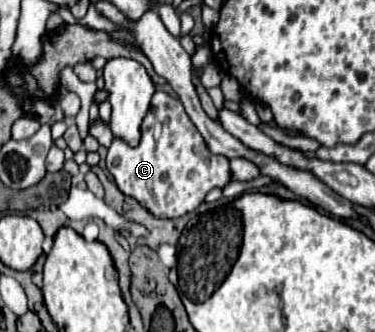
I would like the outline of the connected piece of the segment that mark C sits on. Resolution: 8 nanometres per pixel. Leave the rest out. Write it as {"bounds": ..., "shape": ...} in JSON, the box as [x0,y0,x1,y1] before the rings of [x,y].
{"bounds":[107,91,233,219],"shape":[[[155,91],[151,107],[141,125],[141,141],[131,147],[121,139],[113,139],[107,153],[107,169],[115,177],[121,193],[139,201],[155,217],[175,219],[197,209],[213,187],[231,183],[233,173],[229,159],[213,155],[177,97]]]}

